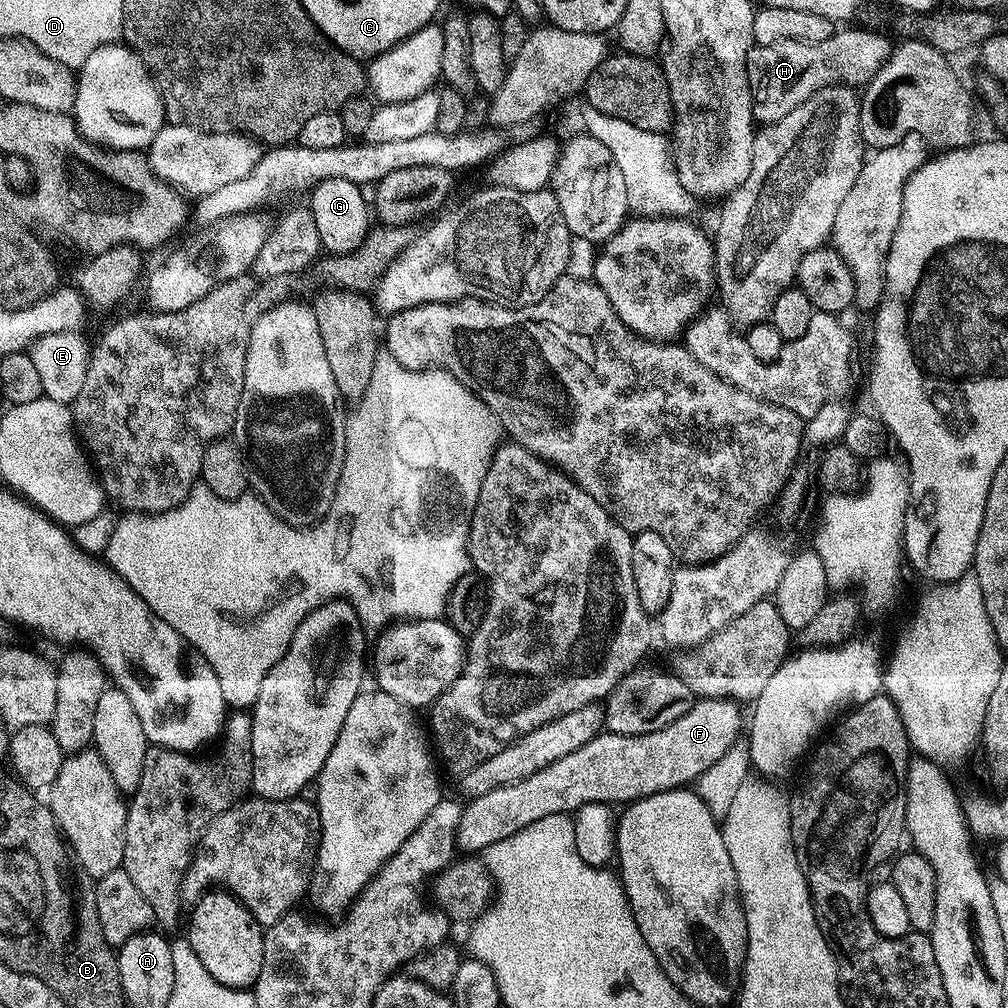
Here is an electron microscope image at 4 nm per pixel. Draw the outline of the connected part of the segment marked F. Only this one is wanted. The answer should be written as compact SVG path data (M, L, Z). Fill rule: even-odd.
M700 698L690 706L690 710L686 710L686 714L682 714L682 718L674 718L670 726L662 726L662 730L654 730L650 734L627 736L607 730L601 731L599 736L590 738L590 742L586 742L584 746L577 748L571 754L566 754L565 758L556 759L550 766L543 767L530 778L519 780L518 783L494 787L486 794L473 797L468 802L469 805L466 804L461 811L456 830L457 847L463 853L478 854L487 851L494 842L504 841L531 822L549 817L550 814L570 814L582 806L594 806L594 804L627 806L632 801L640 800L650 794L691 785L741 739L746 716L745 713L744 716L740 713L740 708L741 705L733 699Z

